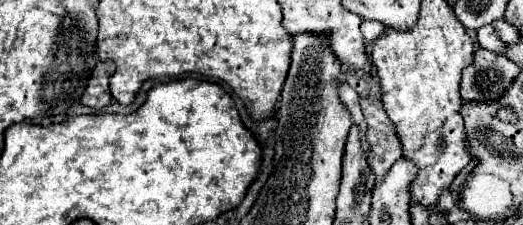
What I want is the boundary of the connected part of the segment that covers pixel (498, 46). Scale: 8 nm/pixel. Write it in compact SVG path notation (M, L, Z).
M485 25L485 27L481 27L481 31L477 31L477 33L479 33L479 45L481 45L481 47L485 47L485 49L489 49L489 51L493 51L493 53L505 51L507 43L499 39L499 35L497 35L497 31L495 31L493 25Z

